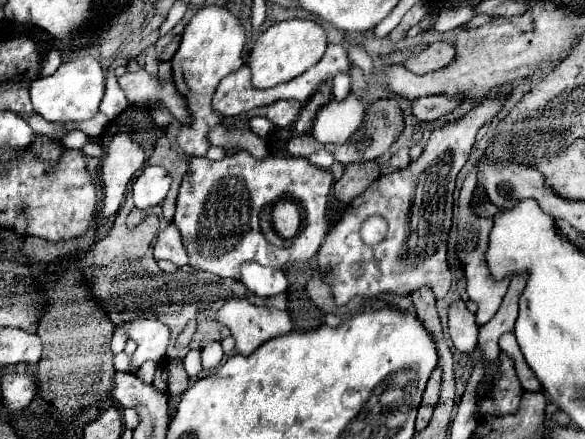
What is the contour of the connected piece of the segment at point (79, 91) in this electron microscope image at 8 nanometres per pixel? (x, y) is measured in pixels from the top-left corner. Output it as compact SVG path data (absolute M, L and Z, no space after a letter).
M83 55L73 61L61 63L53 75L41 77L31 85L31 101L33 101L35 113L39 113L43 119L53 123L87 121L95 117L103 95L105 95L105 71L99 59L91 55Z

